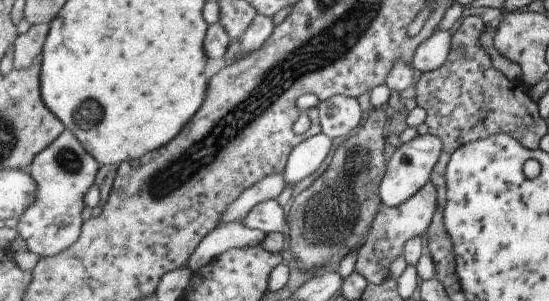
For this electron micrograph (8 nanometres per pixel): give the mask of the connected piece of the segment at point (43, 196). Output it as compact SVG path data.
M68 129L33 159L28 170L39 187L37 200L23 213L16 227L31 252L41 258L57 256L77 243L85 223L82 219L84 195L96 183L100 169L99 161Z

